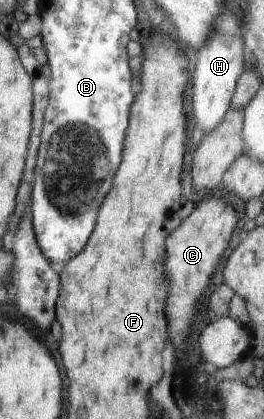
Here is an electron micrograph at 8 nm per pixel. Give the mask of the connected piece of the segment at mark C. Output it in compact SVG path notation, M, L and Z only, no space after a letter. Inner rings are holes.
M208 193L202 196L202 204L166 240L166 320L170 326L170 340L174 346L188 344L188 330L198 310L198 302L206 292L212 274L222 260L222 254L228 248L237 220L235 209L222 200L220 193Z

